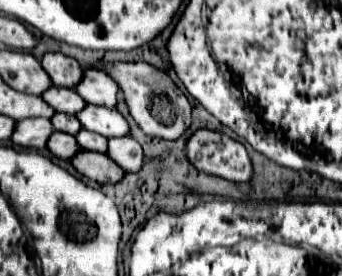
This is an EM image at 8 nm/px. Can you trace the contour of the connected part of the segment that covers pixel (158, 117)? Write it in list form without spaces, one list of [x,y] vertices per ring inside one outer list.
[[[135,61],[135,63],[93,63],[91,67],[105,71],[123,91],[123,99],[127,103],[127,109],[135,123],[143,129],[143,133],[151,137],[163,137],[163,139],[177,139],[183,135],[183,131],[191,125],[191,105],[187,97],[181,93],[181,89],[171,81],[171,77],[145,63],[145,61]]]

